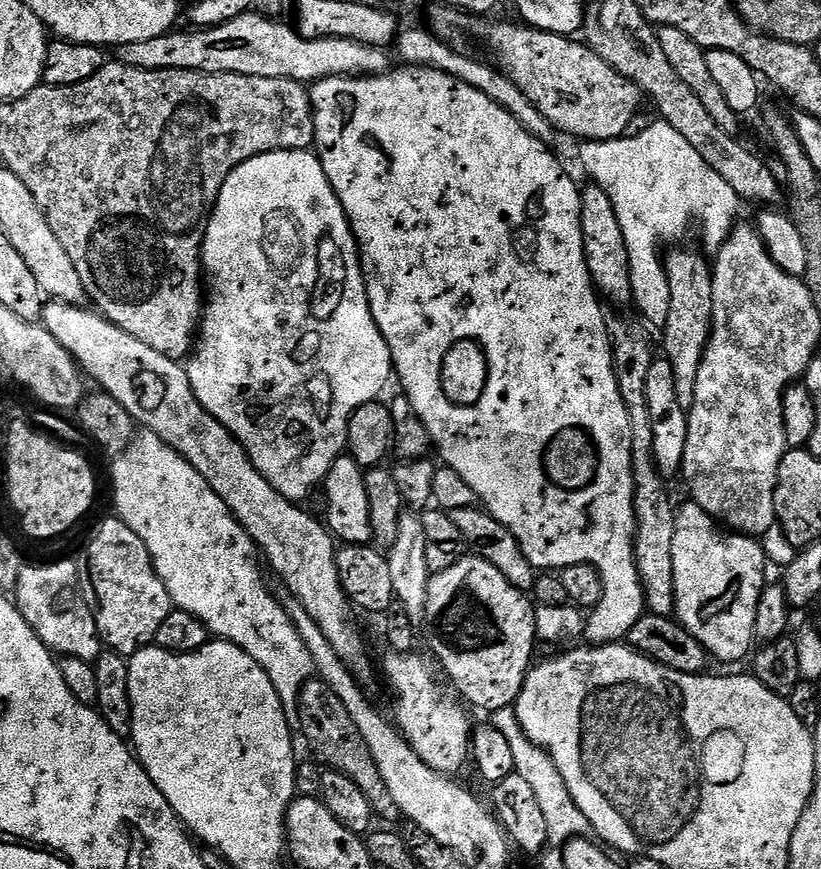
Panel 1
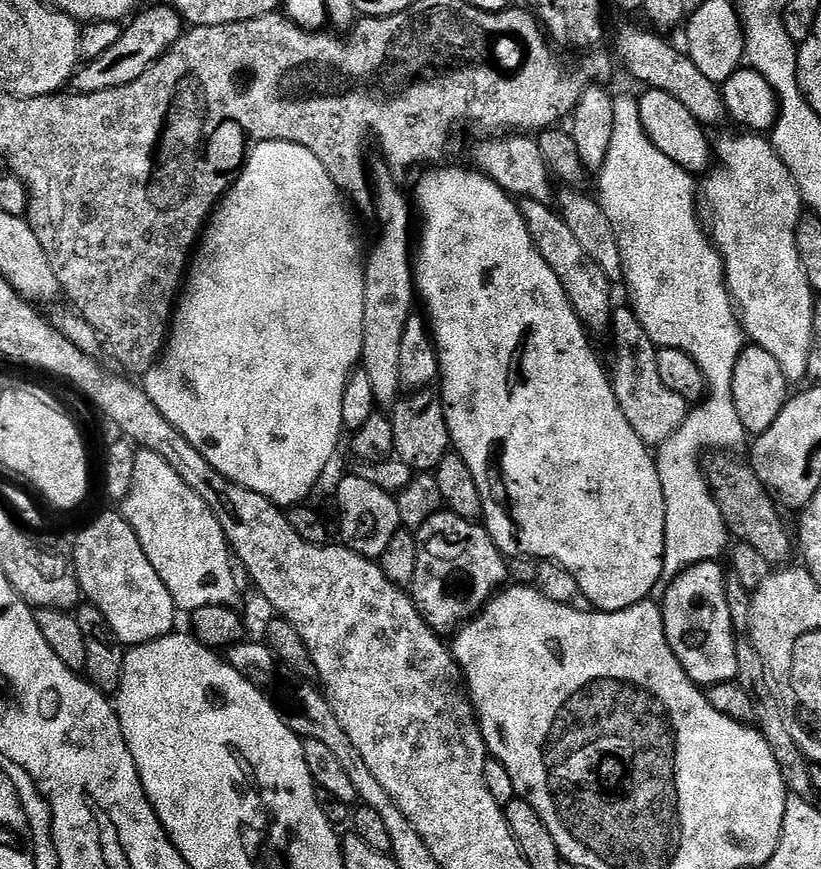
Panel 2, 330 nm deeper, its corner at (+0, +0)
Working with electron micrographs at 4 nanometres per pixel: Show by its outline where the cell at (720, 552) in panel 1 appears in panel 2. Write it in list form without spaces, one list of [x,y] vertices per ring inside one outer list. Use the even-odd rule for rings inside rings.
[[[704,560],[679,572],[667,585],[662,599],[664,633],[682,666],[698,686],[727,684],[739,674],[736,657],[737,633],[732,633],[732,608],[724,589],[724,572],[719,563]]]

